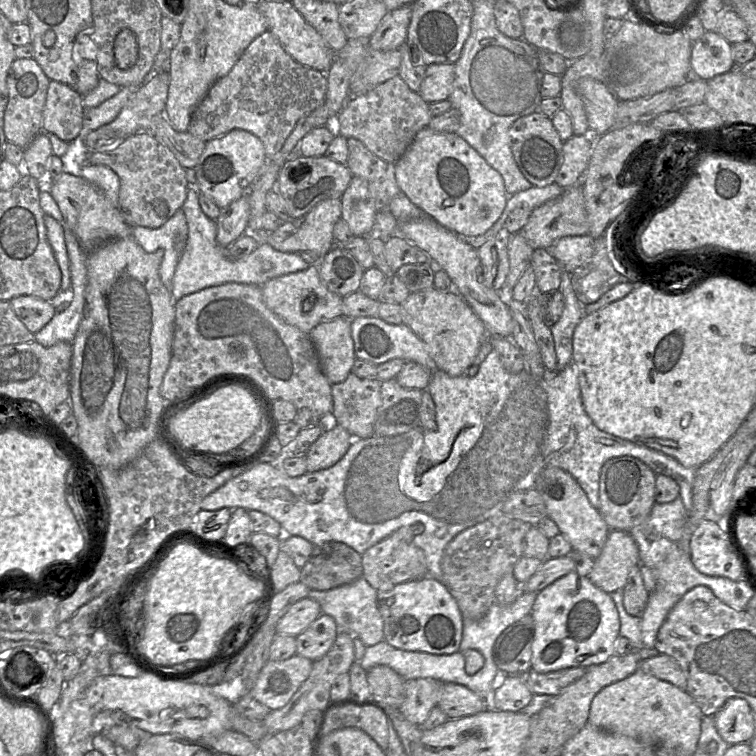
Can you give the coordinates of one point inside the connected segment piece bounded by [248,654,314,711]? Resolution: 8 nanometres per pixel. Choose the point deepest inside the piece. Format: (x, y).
(277, 682)

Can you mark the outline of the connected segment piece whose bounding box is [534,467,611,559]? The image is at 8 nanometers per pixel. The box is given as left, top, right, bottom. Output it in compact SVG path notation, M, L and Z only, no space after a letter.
M546 467L538 474L534 488L543 497L548 517L556 523L560 534L567 538L573 550L596 559L600 555L611 529L599 510L591 505L576 479L561 468Z

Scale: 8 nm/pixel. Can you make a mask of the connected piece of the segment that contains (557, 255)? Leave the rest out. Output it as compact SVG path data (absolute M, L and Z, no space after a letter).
M590 235L566 236L557 240L547 250L563 270L571 273L592 256L594 241Z

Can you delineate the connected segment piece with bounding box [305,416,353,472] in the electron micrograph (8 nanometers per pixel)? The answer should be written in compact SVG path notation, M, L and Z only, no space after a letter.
M321 419L323 434L305 454L307 472L315 472L333 466L349 449L353 442L351 434L331 419Z

